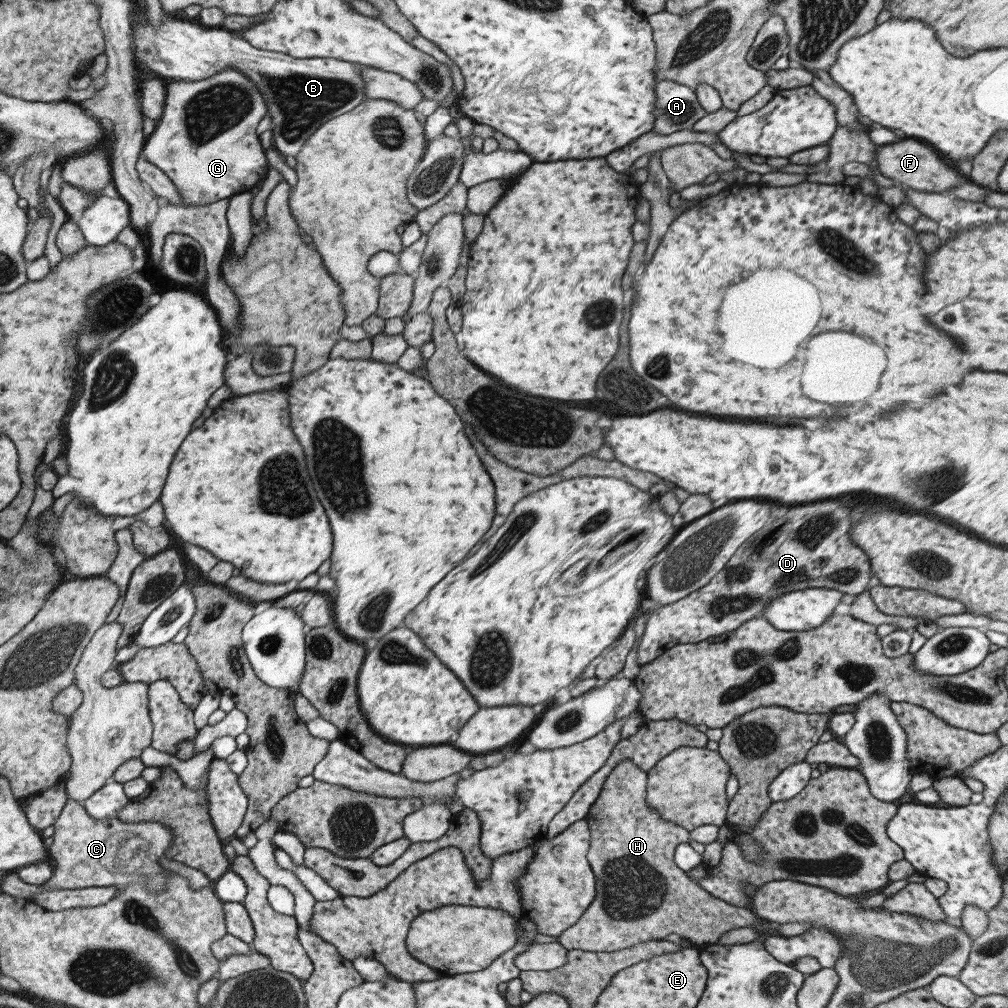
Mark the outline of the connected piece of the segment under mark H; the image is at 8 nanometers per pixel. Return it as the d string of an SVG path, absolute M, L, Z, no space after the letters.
M630 759L620 761L606 777L600 796L585 818L591 834L587 860L596 878L596 898L584 911L580 921L566 929L556 940L567 951L614 952L636 946L640 942L665 940L666 936L674 933L699 947L716 943L724 932L740 927L755 927L768 934L780 935L776 924L767 923L747 908L730 906L723 900L714 898L676 866L676 847L689 843L689 831L673 822L662 820L655 808L647 806L646 792L647 773Z

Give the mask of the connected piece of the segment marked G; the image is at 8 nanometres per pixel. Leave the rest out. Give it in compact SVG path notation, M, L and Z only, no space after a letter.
M228 67L204 80L178 79L165 87L162 116L143 144L141 158L170 177L184 204L200 206L231 198L265 179L269 163L256 128L269 114L267 102L243 72Z

